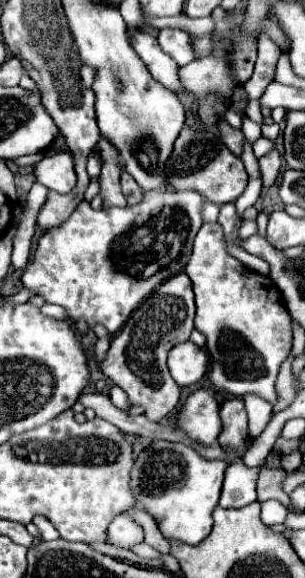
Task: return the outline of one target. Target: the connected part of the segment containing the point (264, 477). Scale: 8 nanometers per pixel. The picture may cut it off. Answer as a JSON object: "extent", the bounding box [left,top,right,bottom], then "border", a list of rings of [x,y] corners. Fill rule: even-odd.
{"extent":[257,469,289,507],"border":[[[261,469],[259,481],[257,481],[257,501],[267,501],[267,499],[277,499],[285,507],[289,507],[289,497],[281,491],[281,481],[287,477],[283,469]]]}

